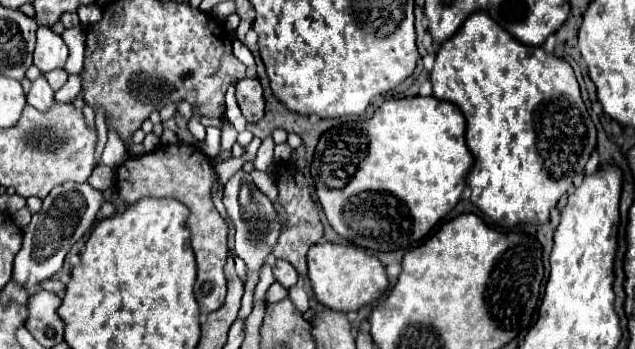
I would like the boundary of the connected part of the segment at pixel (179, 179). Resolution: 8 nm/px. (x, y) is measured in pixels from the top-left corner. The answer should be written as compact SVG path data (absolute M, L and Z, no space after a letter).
M161 145L159 149L143 155L129 157L117 169L117 189L119 197L131 205L143 197L173 197L189 207L191 217L187 227L191 229L191 247L197 257L197 283L195 297L199 305L205 305L209 311L217 311L223 307L227 295L227 283L223 275L223 265L229 255L227 249L227 223L217 213L211 201L211 161L197 147L191 145Z

